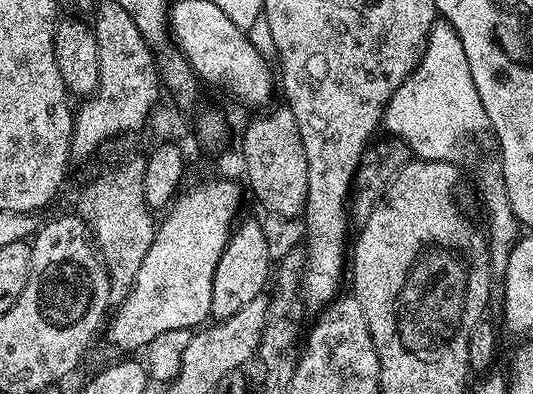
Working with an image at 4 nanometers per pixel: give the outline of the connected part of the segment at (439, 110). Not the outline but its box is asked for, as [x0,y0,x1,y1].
[383,24,487,161]

